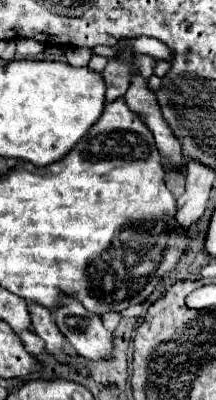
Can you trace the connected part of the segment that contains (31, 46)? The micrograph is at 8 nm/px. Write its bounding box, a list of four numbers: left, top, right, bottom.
[16,38,44,58]

